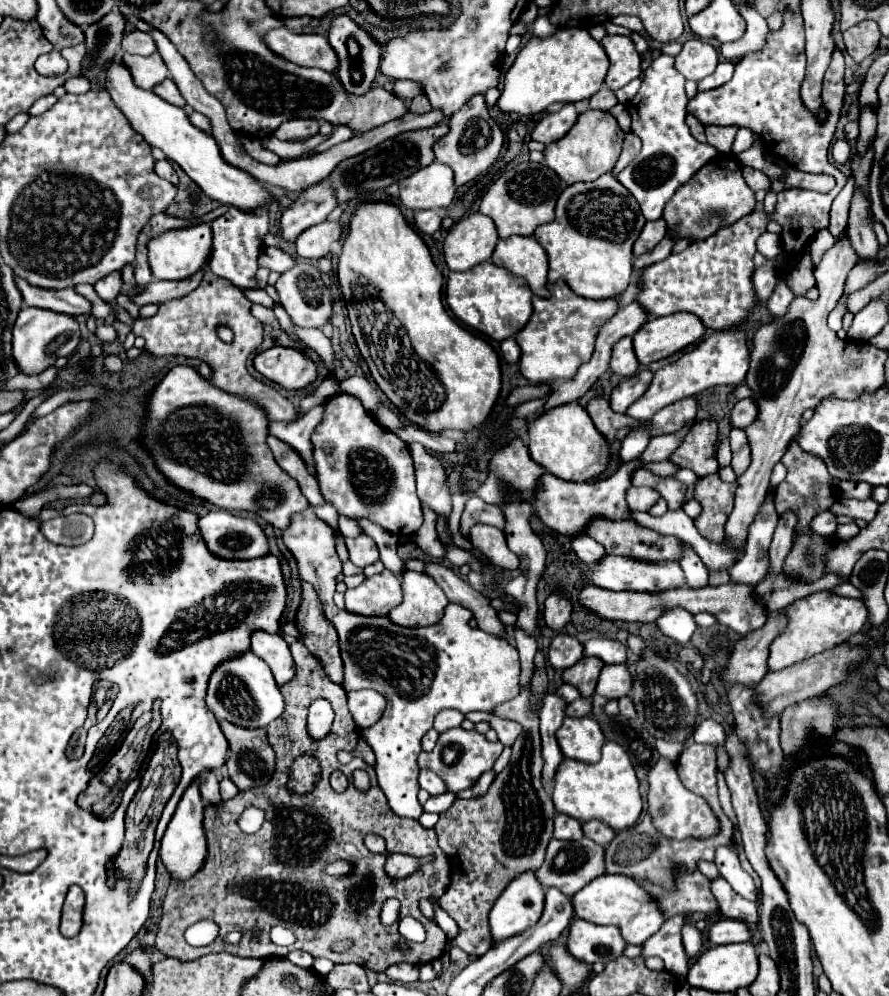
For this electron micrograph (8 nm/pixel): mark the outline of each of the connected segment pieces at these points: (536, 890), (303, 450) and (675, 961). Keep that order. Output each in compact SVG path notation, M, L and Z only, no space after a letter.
M533 870L513 878L489 914L493 946L533 926L541 918L543 900L545 890Z
M315 406L295 422L269 422L269 434L293 446L293 450L301 454L303 462L309 468L313 468L315 462L313 462L311 434L321 420L323 420L323 406Z
M673 916L665 920L665 924L659 928L659 934L653 934L647 942L643 942L641 952L643 958L659 956L665 962L665 970L681 980L685 980L689 972L689 960L681 942L683 922L683 916Z

